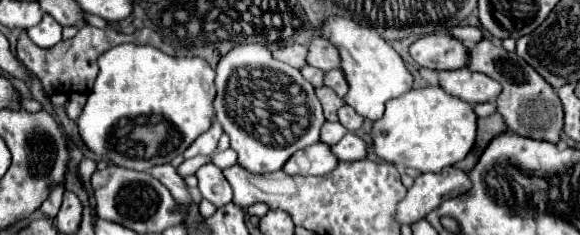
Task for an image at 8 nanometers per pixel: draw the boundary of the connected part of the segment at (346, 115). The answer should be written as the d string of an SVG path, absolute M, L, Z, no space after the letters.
M343 105L343 107L337 111L337 115L339 115L339 123L341 123L345 129L349 129L349 131L357 131L357 129L361 127L361 123L363 123L363 117L361 117L353 107L349 107L349 105Z

